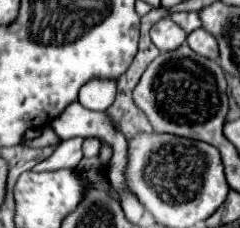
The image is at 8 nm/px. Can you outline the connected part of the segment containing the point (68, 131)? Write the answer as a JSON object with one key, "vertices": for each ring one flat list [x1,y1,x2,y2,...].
{"vertices":[[73,102,65,108,65,112,59,118,53,120,51,126,63,140,73,136,81,136,81,138,95,136,111,144,111,148,115,150,115,172,109,172,109,180,113,182,113,186,119,184,125,186,123,168,127,162,127,154,125,154,127,140,105,112,93,112,83,108,79,102]]}

